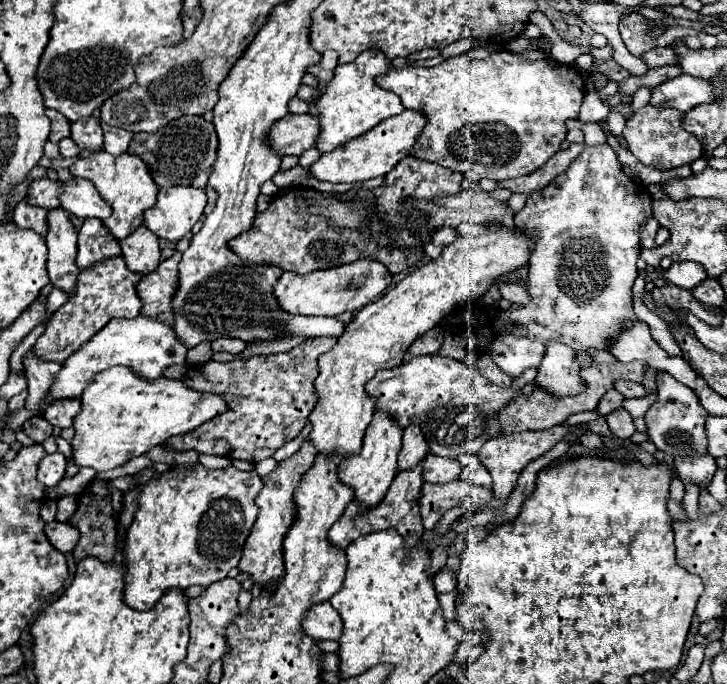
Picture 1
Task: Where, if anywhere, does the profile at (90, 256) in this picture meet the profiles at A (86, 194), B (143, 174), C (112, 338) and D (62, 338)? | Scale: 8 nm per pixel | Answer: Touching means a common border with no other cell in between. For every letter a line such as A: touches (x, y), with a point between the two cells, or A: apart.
A: touches (93, 217)
B: touches (110, 231)
C: apart
D: touches (100, 259)

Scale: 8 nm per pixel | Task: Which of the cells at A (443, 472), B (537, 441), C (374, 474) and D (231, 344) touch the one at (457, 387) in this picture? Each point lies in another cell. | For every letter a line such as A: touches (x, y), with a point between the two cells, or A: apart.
A: touches (443, 455)
B: touches (486, 442)
C: touches (391, 415)
D: apart

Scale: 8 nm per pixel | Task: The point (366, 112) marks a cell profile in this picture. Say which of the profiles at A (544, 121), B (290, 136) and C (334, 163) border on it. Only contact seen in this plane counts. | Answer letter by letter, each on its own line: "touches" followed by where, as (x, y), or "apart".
A: touches (389, 89)
B: touches (321, 130)
C: touches (364, 132)

